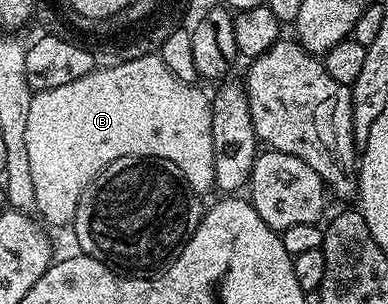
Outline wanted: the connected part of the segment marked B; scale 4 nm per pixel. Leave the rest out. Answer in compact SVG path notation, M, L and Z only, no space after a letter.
M147 51L143 54L145 54L144 57L131 57L128 61L119 61L116 65L105 66L104 69L96 67L91 72L85 72L81 78L73 79L71 83L64 83L59 87L53 87L51 90L41 90L32 96L29 103L29 120L27 120L25 148L29 150L29 168L33 174L33 192L37 195L35 209L38 216L48 226L70 226L75 220L75 212L79 206L81 195L90 187L93 179L102 169L109 167L109 163L113 163L122 157L156 157L157 159L165 159L169 163L173 163L177 167L177 171L181 171L181 175L187 180L189 187L195 193L206 195L207 192L212 192L215 189L211 97L208 94L203 94L198 89L198 84L177 79L177 75L173 75L173 71L169 71L169 67L165 67L165 63L159 58L158 52Z

